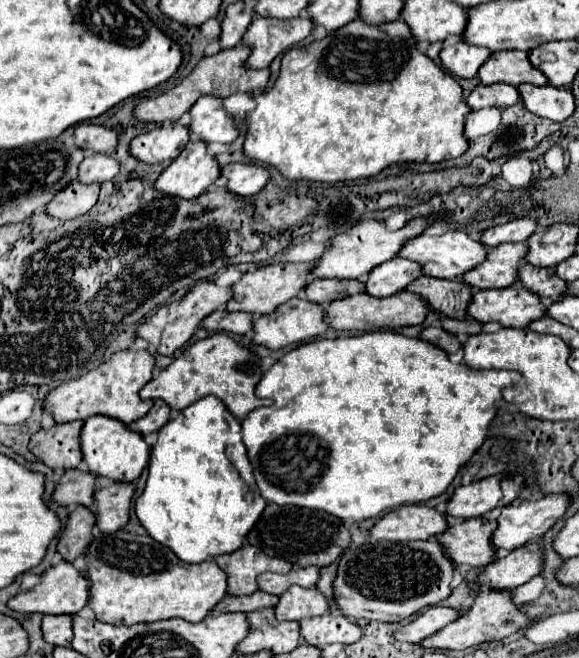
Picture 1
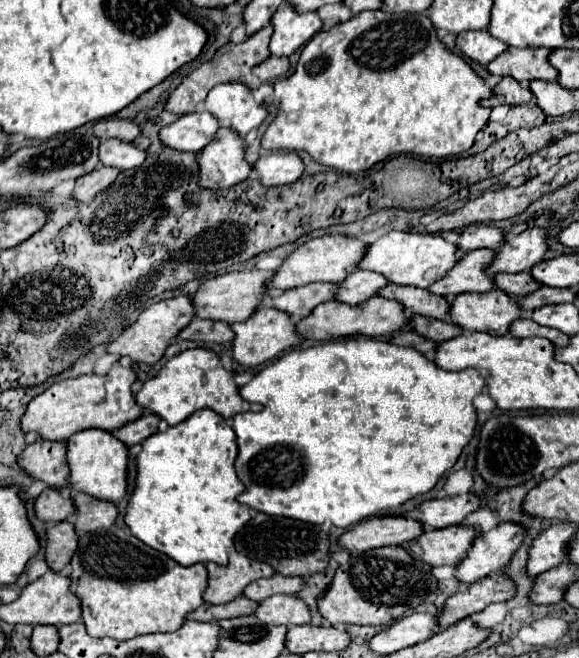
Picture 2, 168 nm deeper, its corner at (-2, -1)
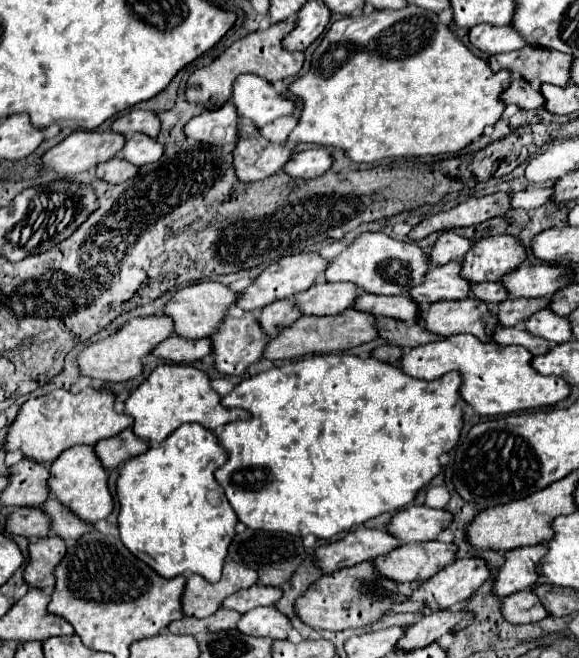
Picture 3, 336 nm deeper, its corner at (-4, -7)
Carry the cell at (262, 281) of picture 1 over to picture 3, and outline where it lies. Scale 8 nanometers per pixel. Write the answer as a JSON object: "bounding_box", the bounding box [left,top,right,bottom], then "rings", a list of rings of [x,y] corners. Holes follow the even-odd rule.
{"bounding_box":[163,281,239,339],"rings":[[[205,281],[205,283],[197,283],[197,285],[189,285],[185,289],[179,289],[169,299],[163,313],[173,319],[177,335],[187,337],[187,339],[201,339],[201,337],[209,337],[211,329],[215,329],[215,325],[219,325],[219,321],[223,321],[223,317],[227,317],[227,309],[237,299],[239,299],[239,293],[235,293],[231,287],[227,287],[223,283],[215,283],[215,281]]]}

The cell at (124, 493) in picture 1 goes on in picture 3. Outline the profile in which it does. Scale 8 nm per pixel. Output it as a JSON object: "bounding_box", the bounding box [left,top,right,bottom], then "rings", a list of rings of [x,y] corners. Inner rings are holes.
{"bounding_box":[41,497,95,539],"rings":[[[49,497],[41,509],[51,517],[51,529],[63,539],[79,539],[83,533],[95,529],[95,525],[85,525],[85,521],[79,521],[79,517],[75,517],[71,509],[59,505],[55,497]]]}

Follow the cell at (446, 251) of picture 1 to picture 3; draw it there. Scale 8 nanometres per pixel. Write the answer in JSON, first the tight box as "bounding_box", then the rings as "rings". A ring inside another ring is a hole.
{"bounding_box":[325,233,433,295],"rings":[[[363,233],[353,241],[351,247],[331,259],[325,271],[325,279],[351,281],[367,293],[375,295],[407,295],[415,285],[419,285],[419,281],[423,281],[431,267],[433,265],[427,261],[427,253],[417,243],[397,241],[385,233]]]}

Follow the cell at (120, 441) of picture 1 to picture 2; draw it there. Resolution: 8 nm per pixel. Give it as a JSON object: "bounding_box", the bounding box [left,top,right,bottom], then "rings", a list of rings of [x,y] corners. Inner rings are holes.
{"bounding_box":[67,431,127,503],"rings":[[[79,431],[67,439],[69,487],[101,501],[119,503],[127,491],[127,449],[107,431]]]}

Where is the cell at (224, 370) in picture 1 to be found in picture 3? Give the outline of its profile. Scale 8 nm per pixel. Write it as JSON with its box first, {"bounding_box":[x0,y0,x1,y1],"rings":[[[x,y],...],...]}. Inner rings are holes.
{"bounding_box":[125,363,251,443],"rings":[[[165,363],[159,365],[125,401],[125,413],[135,419],[133,431],[149,443],[161,443],[183,423],[201,423],[207,429],[223,427],[237,419],[247,419],[251,413],[243,409],[227,409],[221,405],[219,393],[211,387],[209,375],[197,367]]]}

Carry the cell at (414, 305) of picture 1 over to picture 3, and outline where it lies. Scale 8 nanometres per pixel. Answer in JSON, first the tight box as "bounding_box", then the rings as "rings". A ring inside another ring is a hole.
{"bounding_box":[265,307,377,359],"rings":[[[353,307],[339,313],[339,315],[331,315],[331,317],[307,317],[303,315],[299,321],[295,321],[295,325],[283,329],[283,333],[279,333],[275,339],[269,341],[267,351],[265,351],[265,359],[295,359],[295,357],[303,357],[309,353],[331,353],[331,351],[345,351],[351,349],[355,345],[367,343],[377,339],[377,325],[375,325],[375,315],[371,313],[363,313],[363,311],[355,311]]]}

